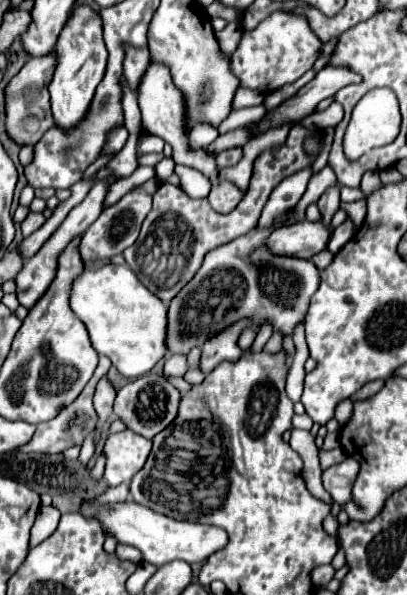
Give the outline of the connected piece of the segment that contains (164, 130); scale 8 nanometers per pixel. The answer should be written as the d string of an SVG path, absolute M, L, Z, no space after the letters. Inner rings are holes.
M151 61L149 67L145 69L139 87L137 87L137 95L139 95L139 109L143 115L143 129L161 137L163 141L167 141L173 147L173 161L181 163L181 165L189 165L199 169L211 183L217 183L217 165L213 165L213 155L207 155L205 149L189 149L187 143L187 131L185 131L185 119L183 119L183 111L185 111L185 101L183 95L179 93L179 89L173 85L171 75L169 75L169 67L165 67L163 63Z

